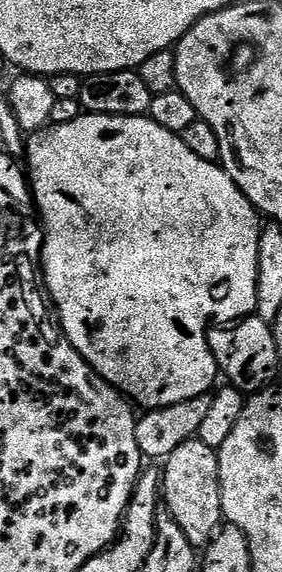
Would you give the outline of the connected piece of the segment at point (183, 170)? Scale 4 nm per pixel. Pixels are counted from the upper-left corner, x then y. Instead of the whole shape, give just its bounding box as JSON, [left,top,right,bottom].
[23,114,263,409]

